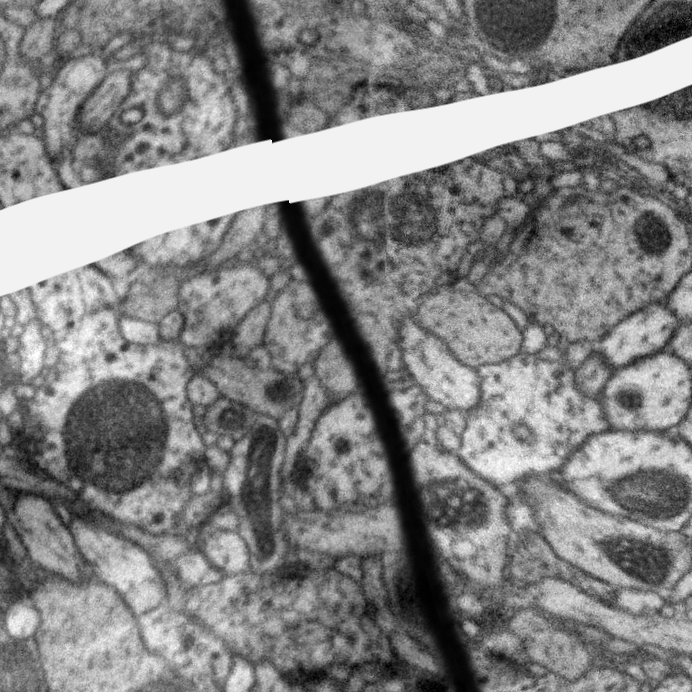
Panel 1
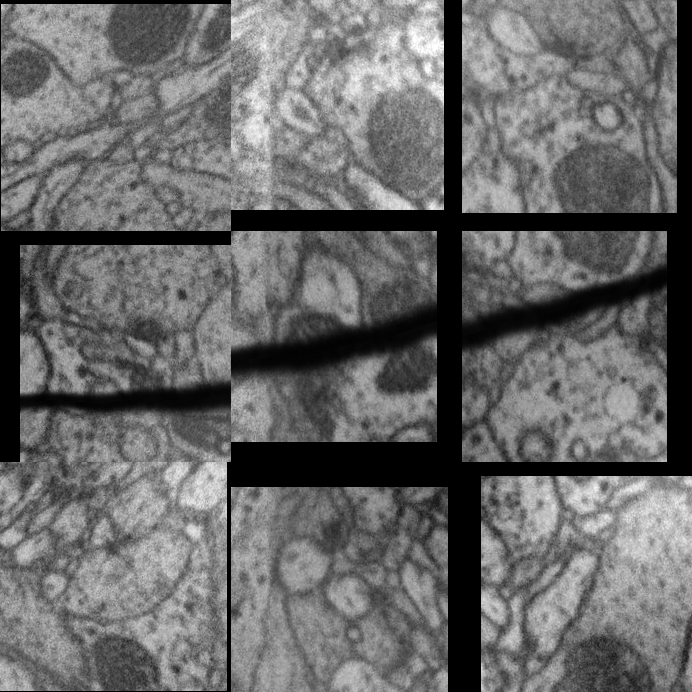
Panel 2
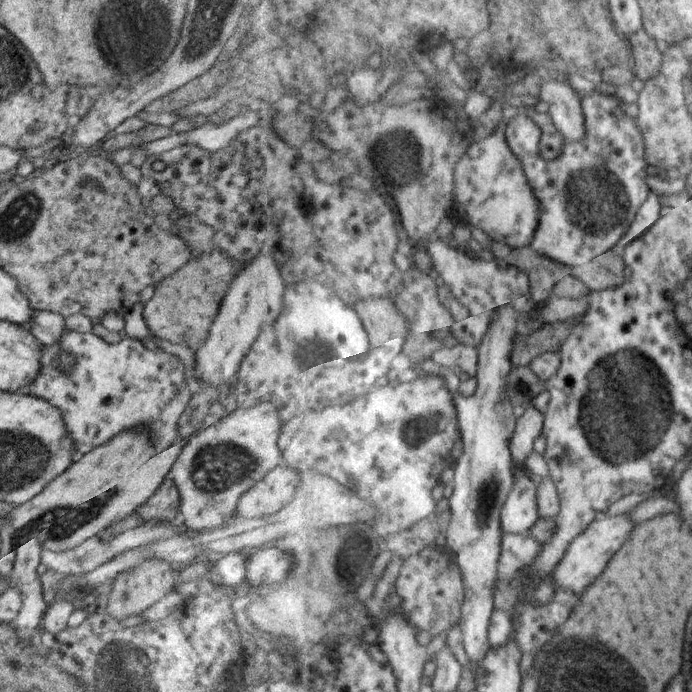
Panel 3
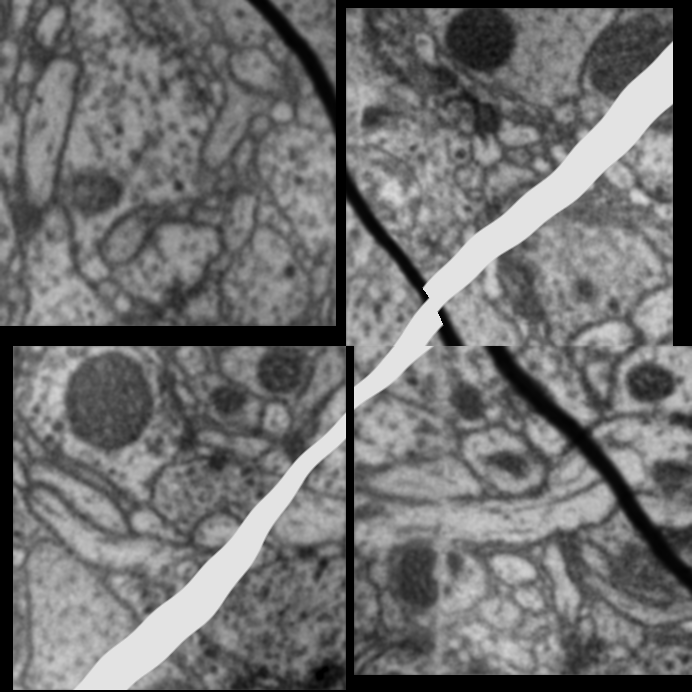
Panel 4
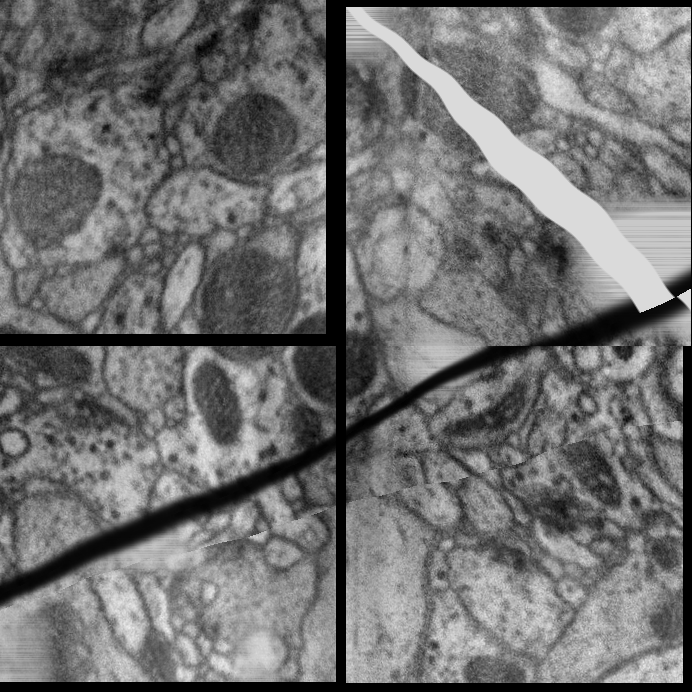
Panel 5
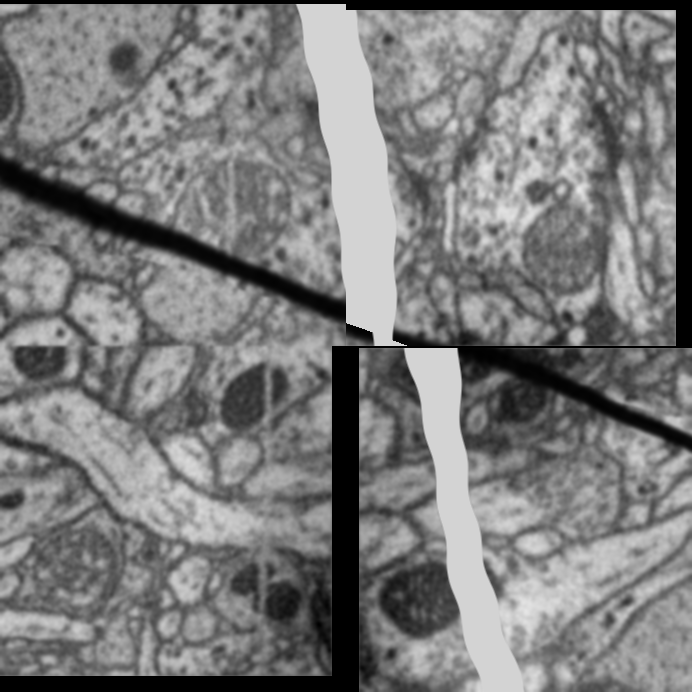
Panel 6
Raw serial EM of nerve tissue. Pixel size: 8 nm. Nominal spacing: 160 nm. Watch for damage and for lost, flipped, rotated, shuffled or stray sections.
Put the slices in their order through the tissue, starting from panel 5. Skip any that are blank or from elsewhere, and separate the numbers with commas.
5, 2, 3, 1, 4, 6

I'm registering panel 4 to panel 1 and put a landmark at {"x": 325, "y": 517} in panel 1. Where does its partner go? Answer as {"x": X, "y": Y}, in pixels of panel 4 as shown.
{"x": 322, "y": 508}

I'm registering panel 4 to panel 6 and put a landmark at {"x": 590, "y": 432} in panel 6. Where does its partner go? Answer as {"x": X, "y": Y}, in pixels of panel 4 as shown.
{"x": 181, "y": 440}

